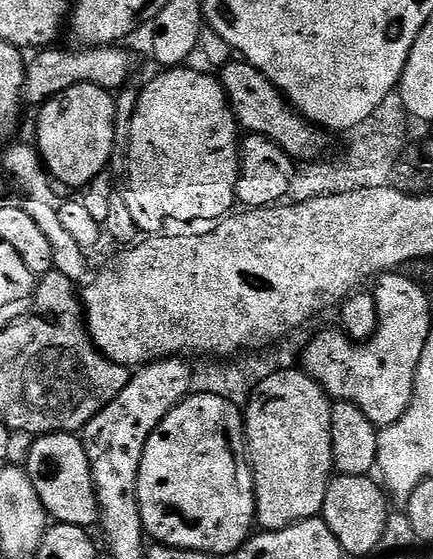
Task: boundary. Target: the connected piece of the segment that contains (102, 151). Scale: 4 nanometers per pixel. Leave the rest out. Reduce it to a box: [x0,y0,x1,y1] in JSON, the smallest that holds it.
[35,82,115,187]

